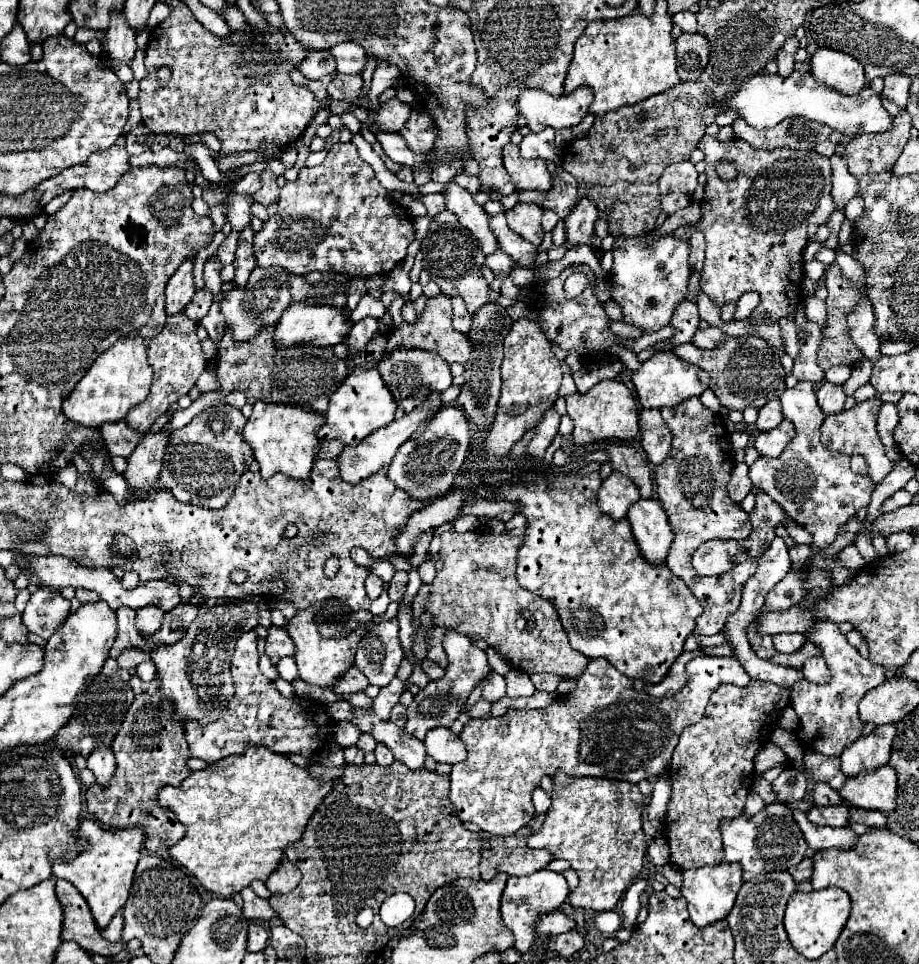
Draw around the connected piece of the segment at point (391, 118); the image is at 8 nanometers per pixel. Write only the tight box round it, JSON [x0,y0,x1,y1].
[369,97,411,133]

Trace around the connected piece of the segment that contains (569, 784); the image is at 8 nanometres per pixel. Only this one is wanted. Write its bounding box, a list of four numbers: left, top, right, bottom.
[527,771,647,911]

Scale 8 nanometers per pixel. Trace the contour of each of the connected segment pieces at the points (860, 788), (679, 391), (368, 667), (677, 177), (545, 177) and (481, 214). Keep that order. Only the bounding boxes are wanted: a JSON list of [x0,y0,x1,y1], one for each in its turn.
[[839,765,897,813],[633,353,709,407],[355,619,403,687],[659,161,699,215],[503,145,551,191],[443,183,499,255]]

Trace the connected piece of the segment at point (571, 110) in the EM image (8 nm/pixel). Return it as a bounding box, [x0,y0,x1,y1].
[517,85,593,131]

